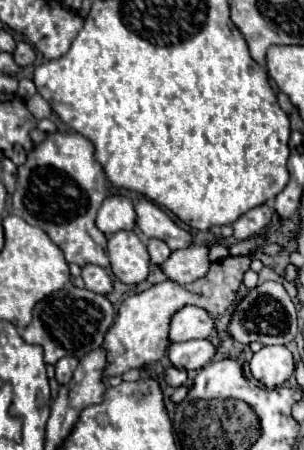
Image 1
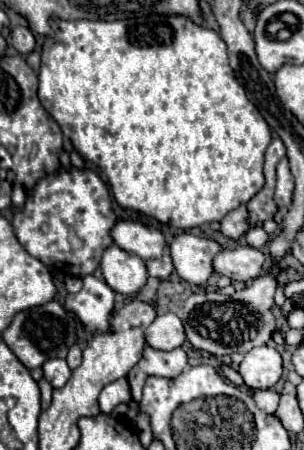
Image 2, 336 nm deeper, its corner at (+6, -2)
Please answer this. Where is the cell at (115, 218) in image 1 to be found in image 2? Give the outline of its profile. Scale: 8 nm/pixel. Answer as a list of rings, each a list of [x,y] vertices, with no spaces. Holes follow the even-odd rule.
[[[118,220],[110,232],[116,246],[138,254],[144,260],[158,258],[166,250],[166,238],[160,230],[134,220]]]

